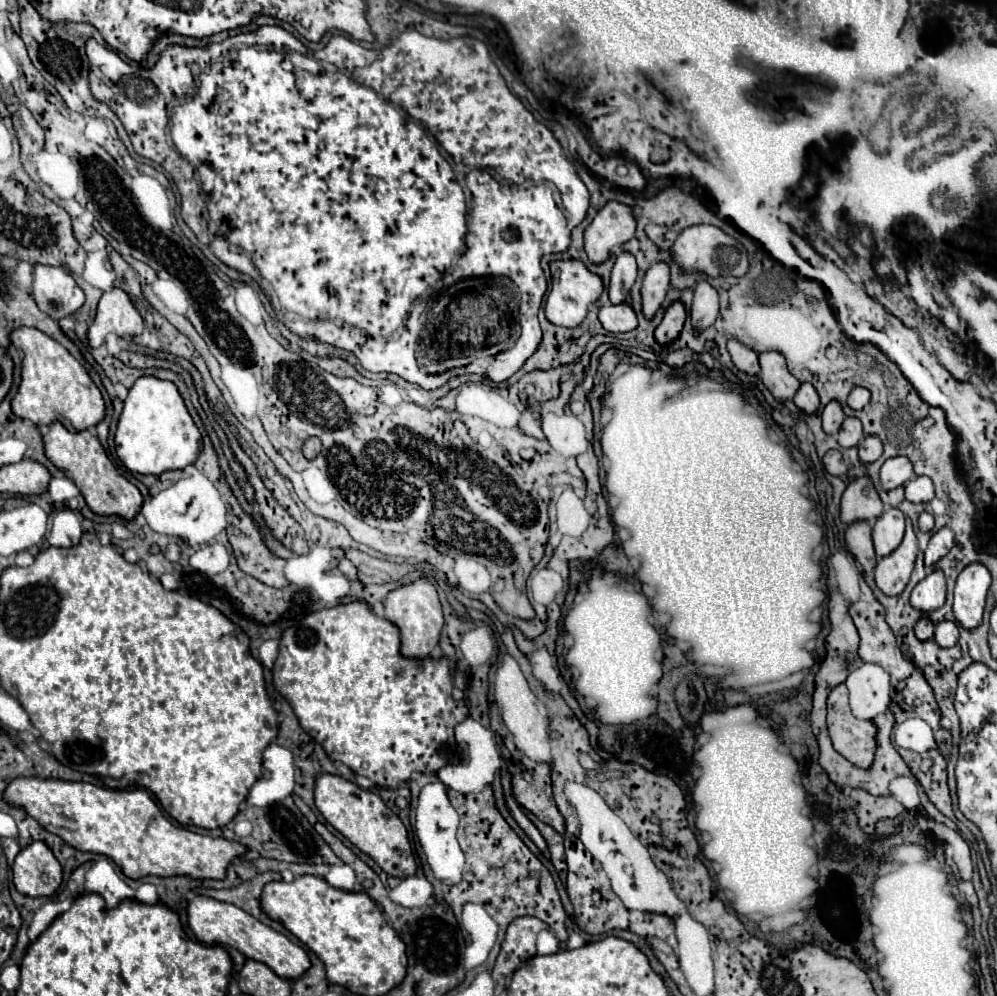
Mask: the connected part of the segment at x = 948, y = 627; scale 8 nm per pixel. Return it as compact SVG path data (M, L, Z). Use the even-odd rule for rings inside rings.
M940 622L934 632L934 640L942 648L952 648L958 642L958 628L954 622Z

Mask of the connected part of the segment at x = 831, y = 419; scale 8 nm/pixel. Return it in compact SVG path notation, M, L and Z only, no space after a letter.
M830 402L824 412L822 412L822 426L824 426L824 432L830 434L830 436L836 436L840 426L844 422L844 412L840 408L838 402Z

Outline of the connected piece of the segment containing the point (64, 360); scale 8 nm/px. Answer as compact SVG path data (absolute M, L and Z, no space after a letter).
M20 328L10 332L10 342L24 352L22 358L22 382L12 400L12 412L18 418L32 420L34 424L62 422L68 430L80 432L96 426L104 420L104 400L96 384L80 362L56 340L36 328Z

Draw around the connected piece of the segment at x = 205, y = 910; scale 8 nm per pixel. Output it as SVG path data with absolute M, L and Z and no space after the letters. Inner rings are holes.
M196 896L194 900L188 902L186 910L188 910L188 926L202 944L232 946L232 948L240 950L246 958L264 962L280 978L286 978L286 980L296 980L310 966L308 954L304 952L304 948L290 942L284 934L272 930L270 926L262 924L260 920L252 918L248 912L240 910L238 906L232 906L228 902L220 902L220 900L208 898L208 896Z

